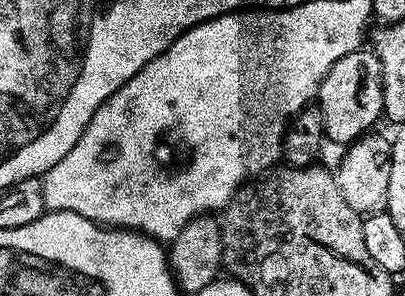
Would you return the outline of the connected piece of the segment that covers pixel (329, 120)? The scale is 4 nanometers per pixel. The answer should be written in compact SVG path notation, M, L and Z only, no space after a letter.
M360 49L341 57L321 81L317 106L323 118L323 134L330 142L332 139L335 143L350 145L368 134L374 128L371 126L384 118L383 74L374 50Z

